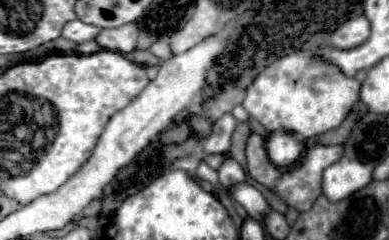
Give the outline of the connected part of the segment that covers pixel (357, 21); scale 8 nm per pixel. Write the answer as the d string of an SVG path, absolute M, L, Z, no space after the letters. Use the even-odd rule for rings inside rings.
M365 16L349 18L331 34L331 46L335 48L355 48L369 38L369 20Z

